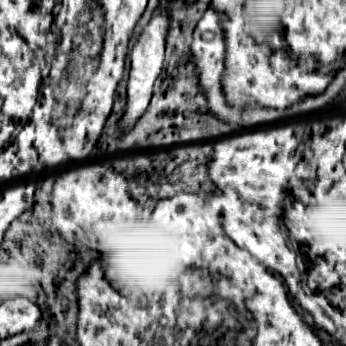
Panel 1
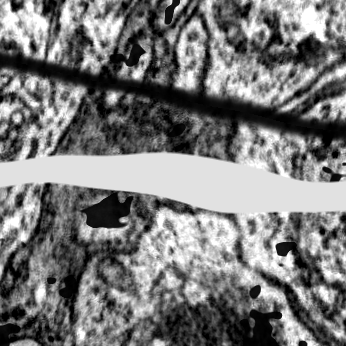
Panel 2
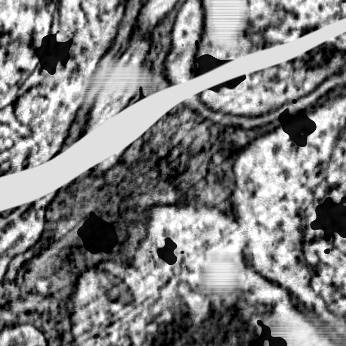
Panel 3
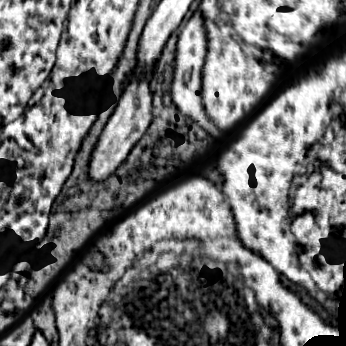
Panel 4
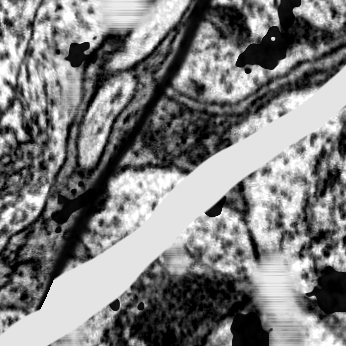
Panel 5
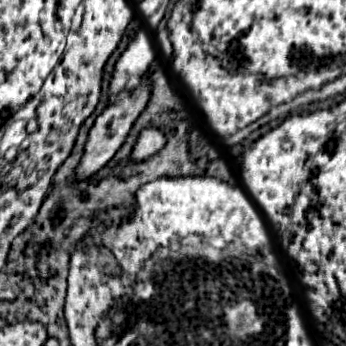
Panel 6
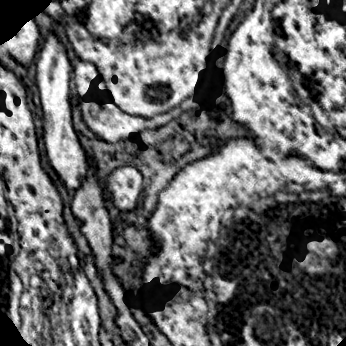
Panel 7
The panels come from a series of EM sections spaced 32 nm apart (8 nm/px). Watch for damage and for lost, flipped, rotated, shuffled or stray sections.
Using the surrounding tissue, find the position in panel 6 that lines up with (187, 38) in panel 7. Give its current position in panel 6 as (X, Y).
(255, 94)

